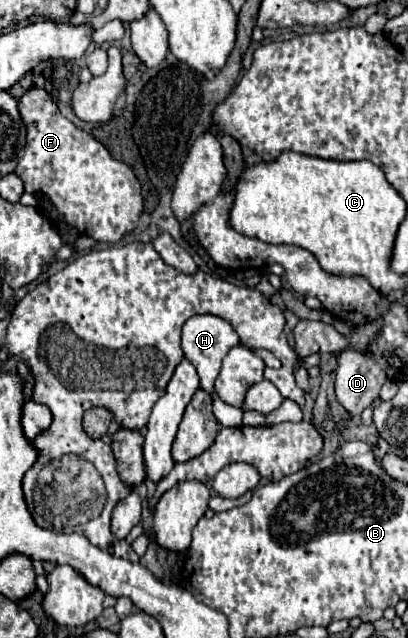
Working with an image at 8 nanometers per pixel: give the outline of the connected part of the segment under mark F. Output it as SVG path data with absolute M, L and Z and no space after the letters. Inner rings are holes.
M32 86L30 90L26 90L26 94L18 102L18 108L28 136L24 156L18 162L20 168L16 168L16 174L20 174L26 192L44 192L70 226L78 228L82 234L92 236L98 242L120 242L126 232L132 232L144 210L144 196L132 168L124 162L114 160L92 134L76 128L68 118L64 118L44 88Z

